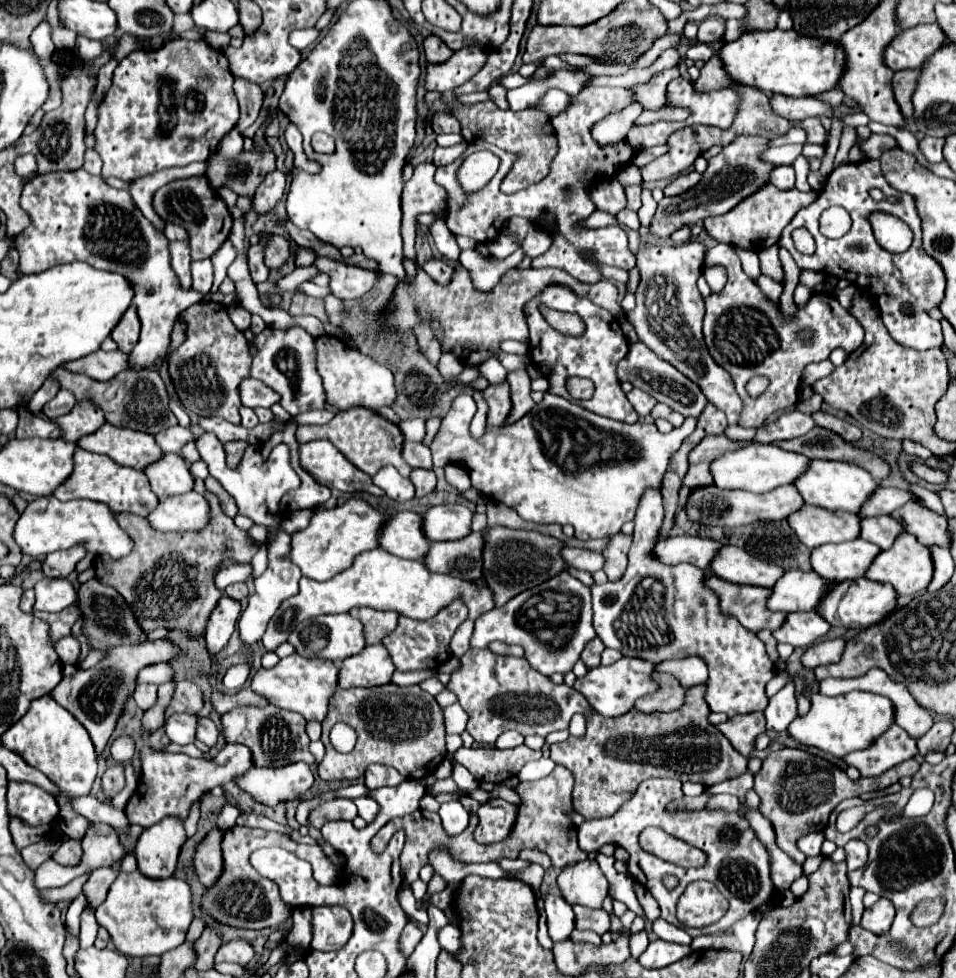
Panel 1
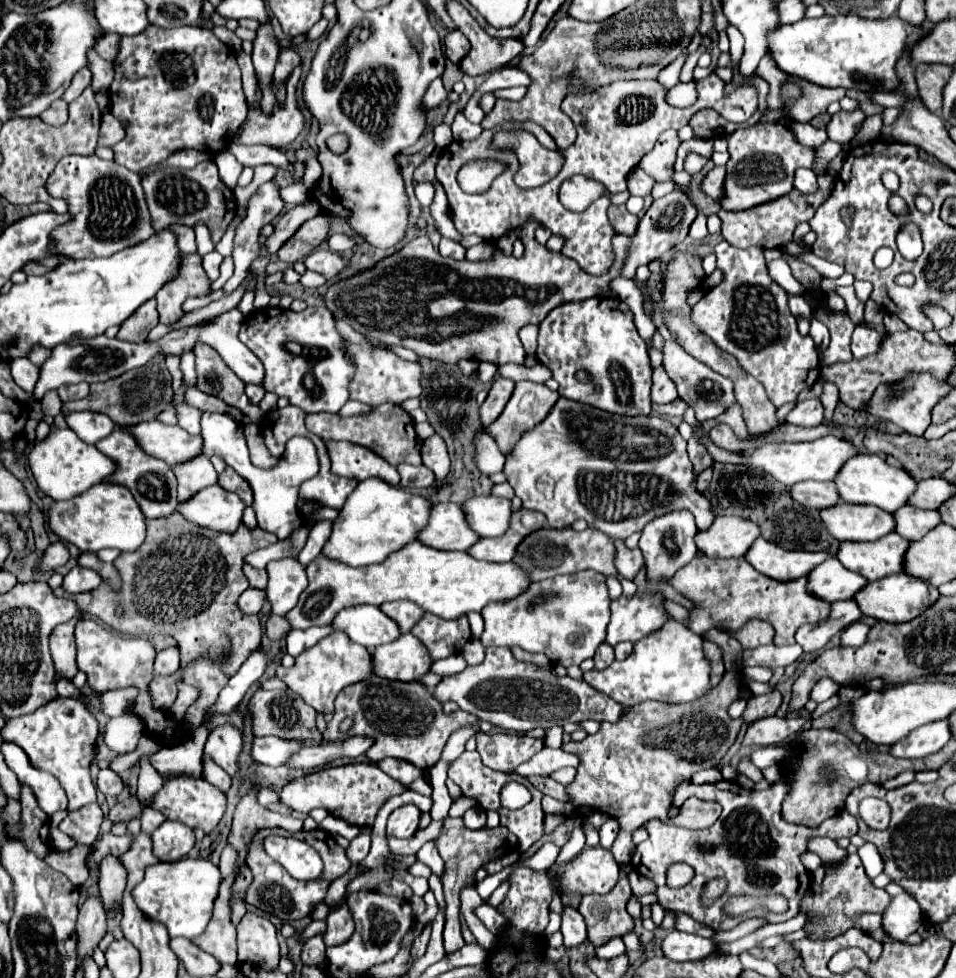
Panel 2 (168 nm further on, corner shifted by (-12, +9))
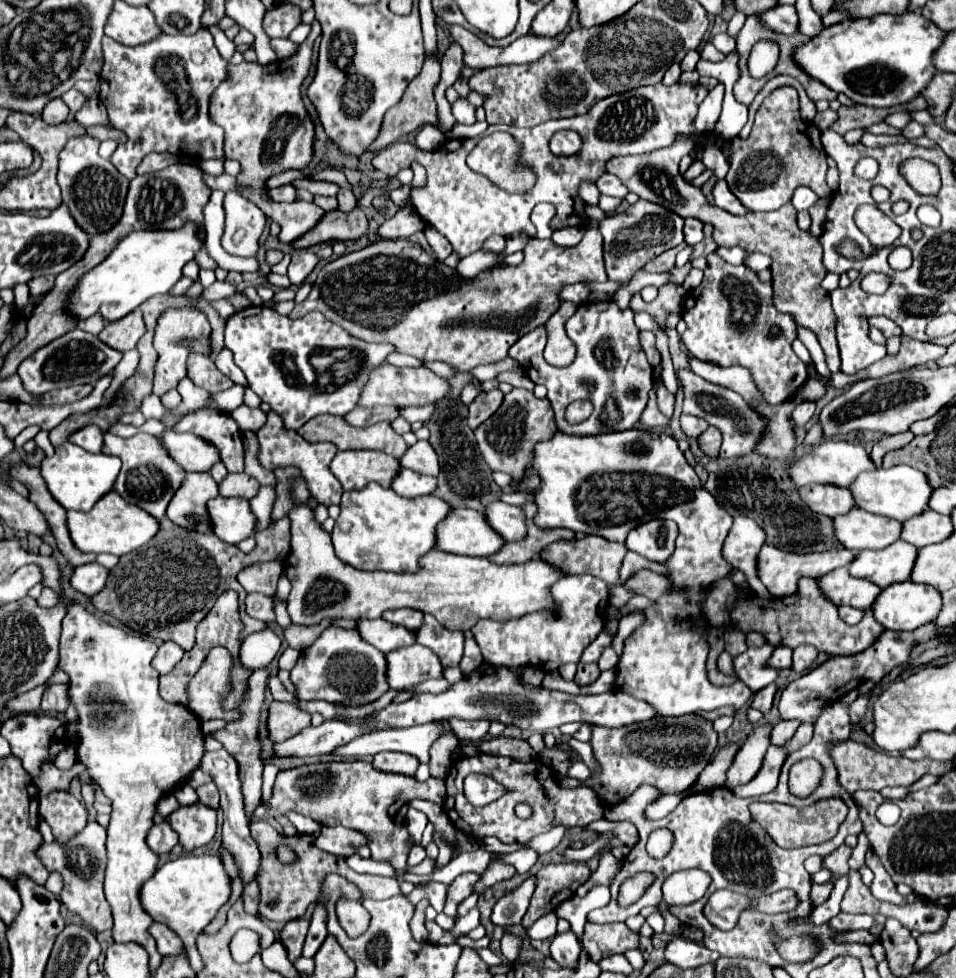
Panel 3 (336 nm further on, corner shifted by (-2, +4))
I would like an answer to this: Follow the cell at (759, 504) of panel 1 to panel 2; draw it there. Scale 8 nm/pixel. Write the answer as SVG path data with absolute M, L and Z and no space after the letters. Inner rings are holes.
M812 480L794 484L792 498L796 502L800 502L802 506L816 508L816 510L830 508L840 502L840 496L838 496L838 490L834 488L834 482L812 482Z

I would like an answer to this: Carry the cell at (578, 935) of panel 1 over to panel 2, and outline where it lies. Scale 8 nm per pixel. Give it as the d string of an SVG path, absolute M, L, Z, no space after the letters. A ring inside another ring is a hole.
M614 938L608 944L596 948L596 956L604 958L604 960L612 960L612 958L616 958L620 954L626 954L626 946L624 946L624 942L620 938Z

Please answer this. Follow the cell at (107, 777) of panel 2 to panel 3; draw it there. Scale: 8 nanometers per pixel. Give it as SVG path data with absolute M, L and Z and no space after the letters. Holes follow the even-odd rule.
M84 781L81 786L82 801L78 801L74 795L70 793L48 793L44 797L40 797L42 803L42 817L50 823L56 841L60 841L60 845L66 845L72 837L76 837L89 821L95 821L97 813L93 807L94 793L96 787L90 781ZM87 809L87 811L86 811Z

